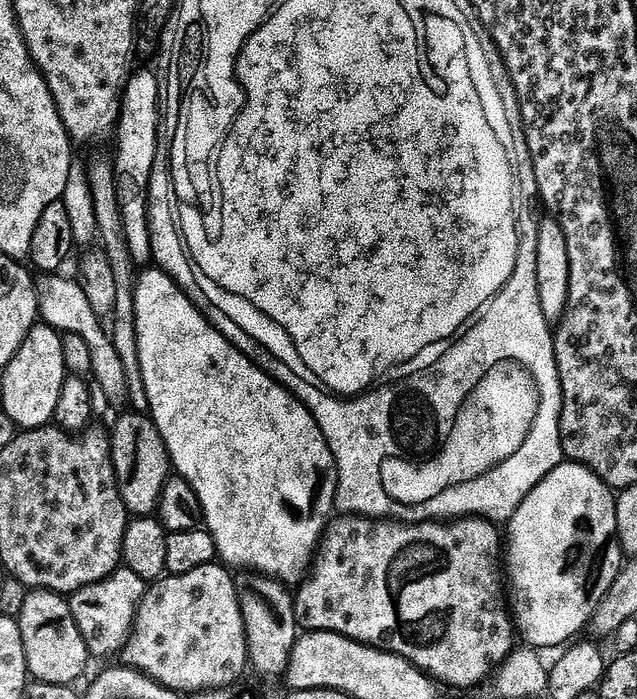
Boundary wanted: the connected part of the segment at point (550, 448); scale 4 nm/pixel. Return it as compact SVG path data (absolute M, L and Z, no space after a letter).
M556 383L556 408L548 412L548 416L540 416L540 408L536 408L536 416L532 416L532 424L528 424L528 432L521 446L508 459L496 464L493 471L483 475L476 472L479 478L468 476L470 482L452 480L452 484L444 484L440 492L432 492L432 496L424 496L424 500L412 500L408 505L408 496L396 497L396 492L388 488L388 480L384 481L384 472L380 472L377 482L383 483L386 496L402 506L412 508L423 508L425 517L432 520L449 520L455 518L466 518L469 516L484 516L494 514L515 513L522 501L528 496L530 490L538 485L553 472L557 466L565 461L563 439L562 439L562 415L563 415L563 384Z

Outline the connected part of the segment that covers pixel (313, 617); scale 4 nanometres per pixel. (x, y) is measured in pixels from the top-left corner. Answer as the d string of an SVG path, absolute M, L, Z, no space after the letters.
M344 514L329 523L314 563L309 567L302 583L295 589L295 619L304 632L337 632L348 640L375 646L380 640L380 634L394 624L394 612L386 590L386 568L398 548L406 544L410 534L426 530L426 522L403 524L400 520L392 519Z

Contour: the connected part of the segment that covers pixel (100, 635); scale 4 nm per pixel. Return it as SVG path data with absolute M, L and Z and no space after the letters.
M121 566L104 580L86 586L71 593L68 600L73 612L74 622L85 639L88 652L92 658L112 656L121 653L132 637L132 627L136 621L136 611L146 591L146 582L134 574L127 566Z

